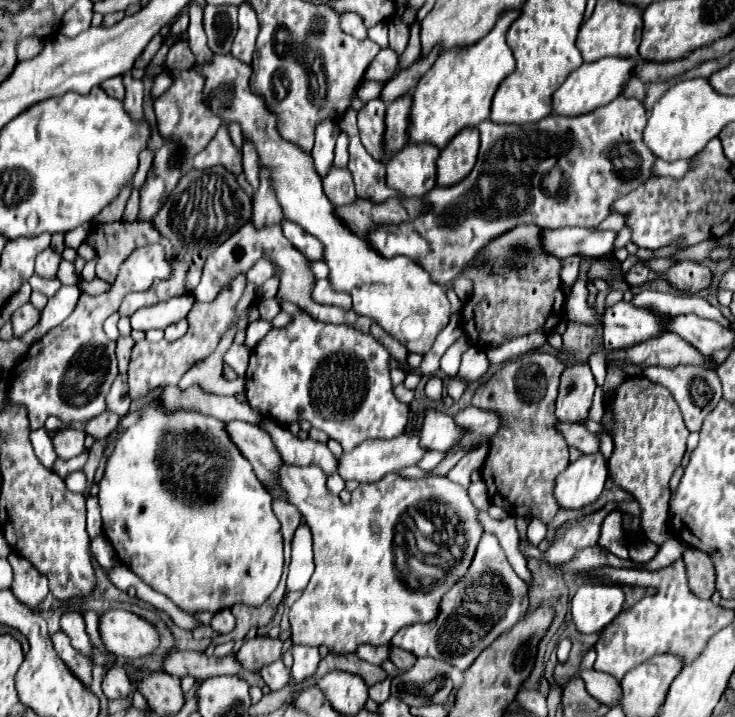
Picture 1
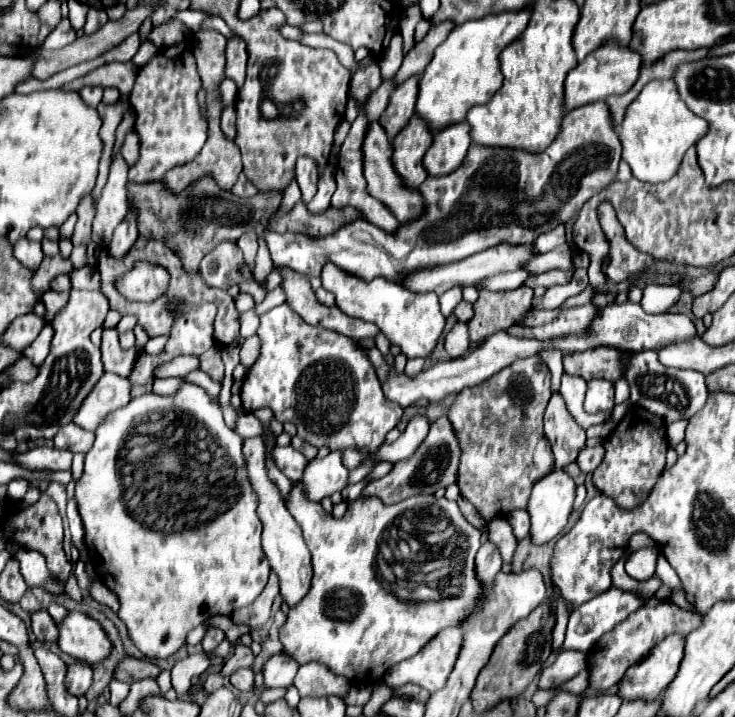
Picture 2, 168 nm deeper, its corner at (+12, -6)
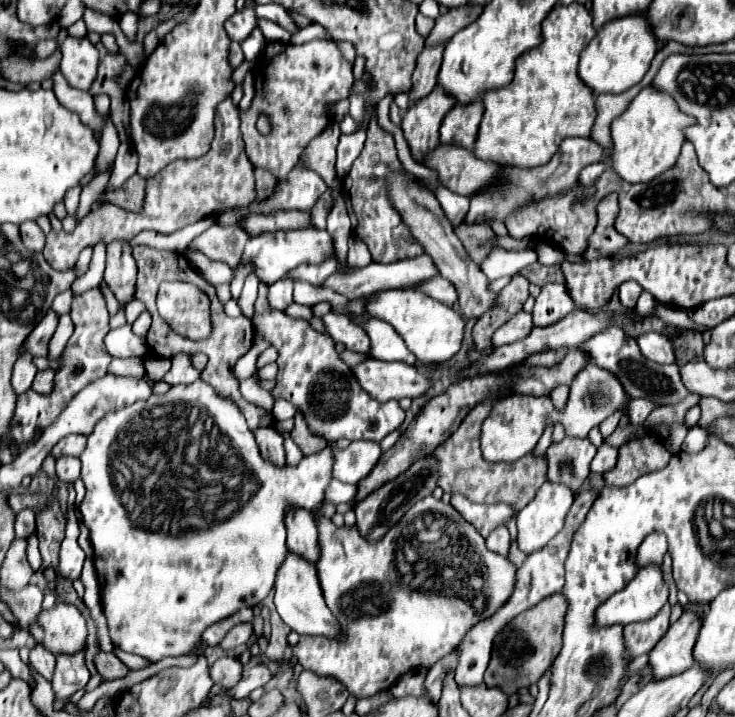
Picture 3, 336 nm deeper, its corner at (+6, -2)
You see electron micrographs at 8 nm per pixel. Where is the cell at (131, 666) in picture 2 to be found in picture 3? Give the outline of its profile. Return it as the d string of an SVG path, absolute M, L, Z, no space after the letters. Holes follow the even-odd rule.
M98 653L98 655L94 655L94 665L96 665L96 671L102 675L104 681L126 677L128 671L130 671L130 669L126 669L122 665L122 661L114 653Z

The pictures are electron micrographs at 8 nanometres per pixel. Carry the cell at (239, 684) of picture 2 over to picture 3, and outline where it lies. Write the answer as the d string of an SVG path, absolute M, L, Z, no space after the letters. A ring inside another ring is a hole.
M224 655L210 665L210 679L222 687L234 687L242 679L242 663L230 655Z

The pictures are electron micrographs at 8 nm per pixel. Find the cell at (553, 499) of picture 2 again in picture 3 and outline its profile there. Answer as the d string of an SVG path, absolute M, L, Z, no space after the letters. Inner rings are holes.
M544 483L534 501L518 513L516 543L522 553L530 555L542 549L564 527L566 513L574 501L574 493L562 483Z

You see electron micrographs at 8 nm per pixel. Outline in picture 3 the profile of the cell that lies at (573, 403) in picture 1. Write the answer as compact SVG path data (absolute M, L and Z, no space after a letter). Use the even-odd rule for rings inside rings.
M566 437L558 445L550 445L546 451L548 461L548 481L562 483L576 491L590 475L590 461L596 455L596 447L588 439Z

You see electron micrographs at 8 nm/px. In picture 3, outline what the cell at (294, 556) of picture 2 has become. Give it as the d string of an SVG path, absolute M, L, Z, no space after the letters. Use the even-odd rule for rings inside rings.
M288 553L286 561L280 567L276 577L276 595L274 595L274 605L282 621L296 631L298 635L318 635L318 637L328 637L328 639L338 639L340 637L340 623L332 615L332 611L326 607L320 581L316 575L316 567L304 561L302 557Z

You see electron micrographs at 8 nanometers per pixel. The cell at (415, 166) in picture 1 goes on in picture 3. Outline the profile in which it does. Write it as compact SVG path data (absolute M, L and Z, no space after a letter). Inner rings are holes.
M436 87L430 95L416 101L408 109L400 127L404 131L404 139L408 141L414 159L420 161L430 149L440 145L438 129L444 115L452 109L452 105L454 99L450 99L446 91Z

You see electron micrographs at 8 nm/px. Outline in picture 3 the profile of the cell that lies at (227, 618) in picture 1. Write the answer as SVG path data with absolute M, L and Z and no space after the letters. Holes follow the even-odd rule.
M242 623L242 625L236 625L236 627L232 627L228 631L228 635L220 643L220 647L224 651L232 651L232 649L236 649L240 645L246 645L250 641L250 637L252 637L252 623Z

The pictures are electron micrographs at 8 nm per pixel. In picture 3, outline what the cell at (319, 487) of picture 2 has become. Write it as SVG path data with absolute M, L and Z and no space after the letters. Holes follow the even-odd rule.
M196 381L190 385L176 385L166 395L152 395L148 401L138 401L122 411L108 413L102 417L94 431L88 435L88 445L84 453L80 455L82 461L82 481L86 487L86 497L80 505L80 513L84 515L84 525L90 531L90 541L94 549L94 565L98 573L100 583L100 603L102 611L108 621L110 639L116 649L140 655L148 659L150 663L160 661L162 657L178 657L186 655L198 637L204 633L206 627L234 615L242 607L256 607L274 587L276 573L280 569L280 563L286 559L286 529L284 529L284 513L290 507L300 507L306 511L312 511L316 505L322 503L324 489L328 481L332 479L332 455L328 449L324 449L318 455L304 457L298 465L274 465L262 459L258 445L254 441L252 431L246 425L246 419L242 417L240 409L232 399L226 399L220 395L214 387L208 383Z

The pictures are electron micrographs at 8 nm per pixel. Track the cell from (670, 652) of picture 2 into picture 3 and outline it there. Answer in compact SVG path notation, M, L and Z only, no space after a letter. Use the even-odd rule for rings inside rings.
M684 609L680 619L670 625L666 635L650 651L650 665L656 679L666 679L686 671L694 663L692 649L702 627L702 611Z

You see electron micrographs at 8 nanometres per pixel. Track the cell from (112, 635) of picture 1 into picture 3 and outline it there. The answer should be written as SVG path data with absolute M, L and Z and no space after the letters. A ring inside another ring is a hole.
M58 603L52 609L38 613L34 623L30 623L28 633L54 655L76 653L84 649L86 621L74 605Z

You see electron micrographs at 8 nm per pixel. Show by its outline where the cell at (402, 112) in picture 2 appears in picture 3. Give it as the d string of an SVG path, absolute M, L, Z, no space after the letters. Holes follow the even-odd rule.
M426 45L424 51L418 57L418 65L412 75L412 91L410 91L410 103L416 103L418 99L426 97L436 87L436 75L438 67L442 63L442 51L444 45Z

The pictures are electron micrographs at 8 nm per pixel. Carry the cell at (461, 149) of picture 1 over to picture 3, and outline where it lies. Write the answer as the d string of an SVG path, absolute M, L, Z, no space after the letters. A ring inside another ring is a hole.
M478 99L478 103L470 103L470 107L452 107L452 111L442 121L440 141L446 145L460 145L472 151L482 113L482 99Z

